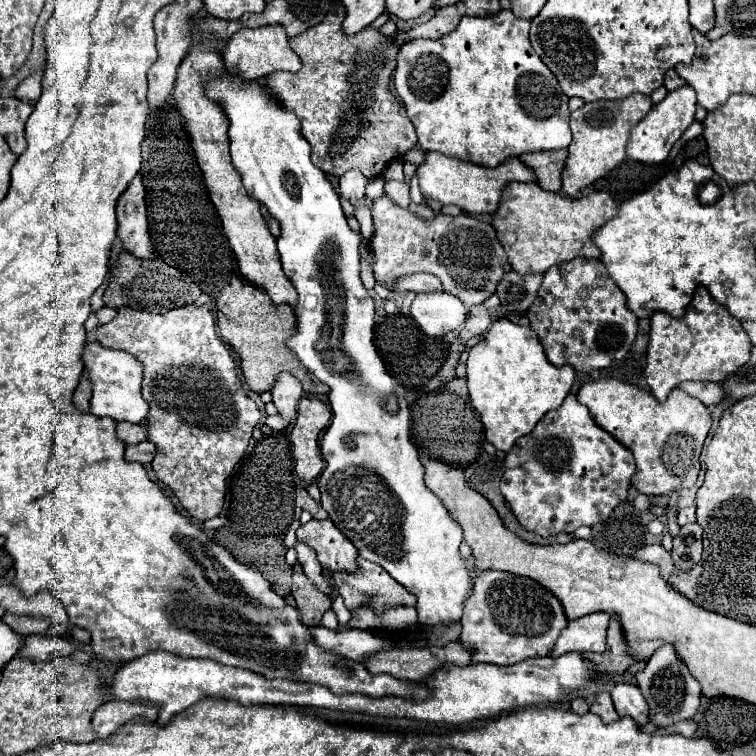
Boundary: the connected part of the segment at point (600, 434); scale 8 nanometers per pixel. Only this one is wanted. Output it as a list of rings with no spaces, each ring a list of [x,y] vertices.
[[[568,394],[558,410],[548,412],[530,434],[516,440],[514,448],[504,460],[504,466],[500,492],[510,504],[518,524],[524,530],[536,532],[540,536],[554,536],[560,532],[572,536],[580,526],[596,526],[606,522],[614,508],[628,500],[630,480],[636,474],[632,452],[598,426],[588,414],[588,408],[582,406],[574,394]]]

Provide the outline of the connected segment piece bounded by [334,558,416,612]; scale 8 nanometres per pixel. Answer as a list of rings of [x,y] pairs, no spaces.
[[[358,558],[360,570],[356,574],[336,574],[338,592],[344,598],[348,610],[364,606],[368,600],[374,600],[372,608],[382,612],[390,606],[416,606],[416,596],[398,584],[382,566],[372,564],[364,558]]]

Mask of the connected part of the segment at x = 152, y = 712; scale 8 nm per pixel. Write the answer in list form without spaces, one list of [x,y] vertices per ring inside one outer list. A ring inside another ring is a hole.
[[[104,702],[100,708],[96,708],[92,718],[92,730],[96,734],[96,740],[110,740],[124,724],[132,720],[148,720],[156,722],[156,708],[136,702]]]

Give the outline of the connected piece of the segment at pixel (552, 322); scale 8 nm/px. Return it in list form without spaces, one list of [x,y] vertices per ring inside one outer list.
[[[588,258],[552,266],[544,274],[540,292],[526,316],[530,328],[540,338],[546,358],[554,366],[570,364],[580,372],[618,364],[628,354],[638,332],[638,318],[626,308],[622,290],[608,276],[600,260]]]

